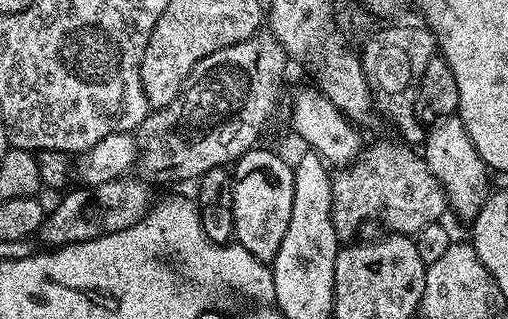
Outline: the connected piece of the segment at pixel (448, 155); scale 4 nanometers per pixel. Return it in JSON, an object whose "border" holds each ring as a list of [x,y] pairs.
{"border":[[[457,115],[444,117],[427,131],[424,159],[428,170],[432,170],[434,177],[442,184],[449,211],[455,212],[466,222],[473,221],[488,195],[486,189],[488,169],[480,154],[476,154],[476,148],[472,146],[468,132],[464,130]]]}

